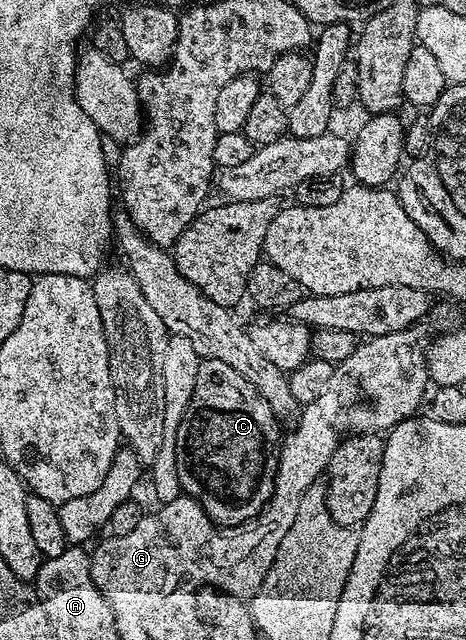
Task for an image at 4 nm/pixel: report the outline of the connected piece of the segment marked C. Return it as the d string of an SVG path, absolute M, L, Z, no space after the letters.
M202 360L196 370L190 402L173 437L172 459L179 489L198 501L213 524L235 528L237 524L253 520L266 507L270 495L274 493L274 467L280 451L278 427L279 421L268 402L261 400L258 391L244 382L244 378L240 378L240 374L232 370L232 366L219 360Z

